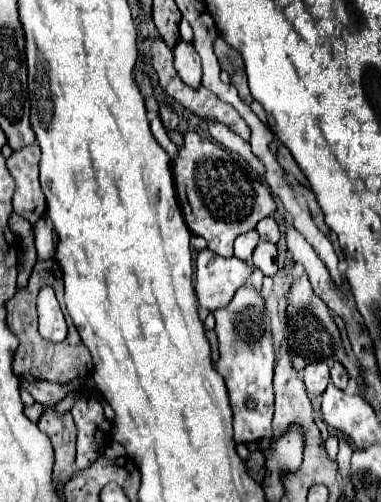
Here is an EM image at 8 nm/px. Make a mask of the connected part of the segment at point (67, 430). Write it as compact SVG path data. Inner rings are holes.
M46 408L38 428L52 440L56 452L54 478L58 482L68 482L72 476L72 464L76 456L76 426L70 412L56 414L54 408Z

